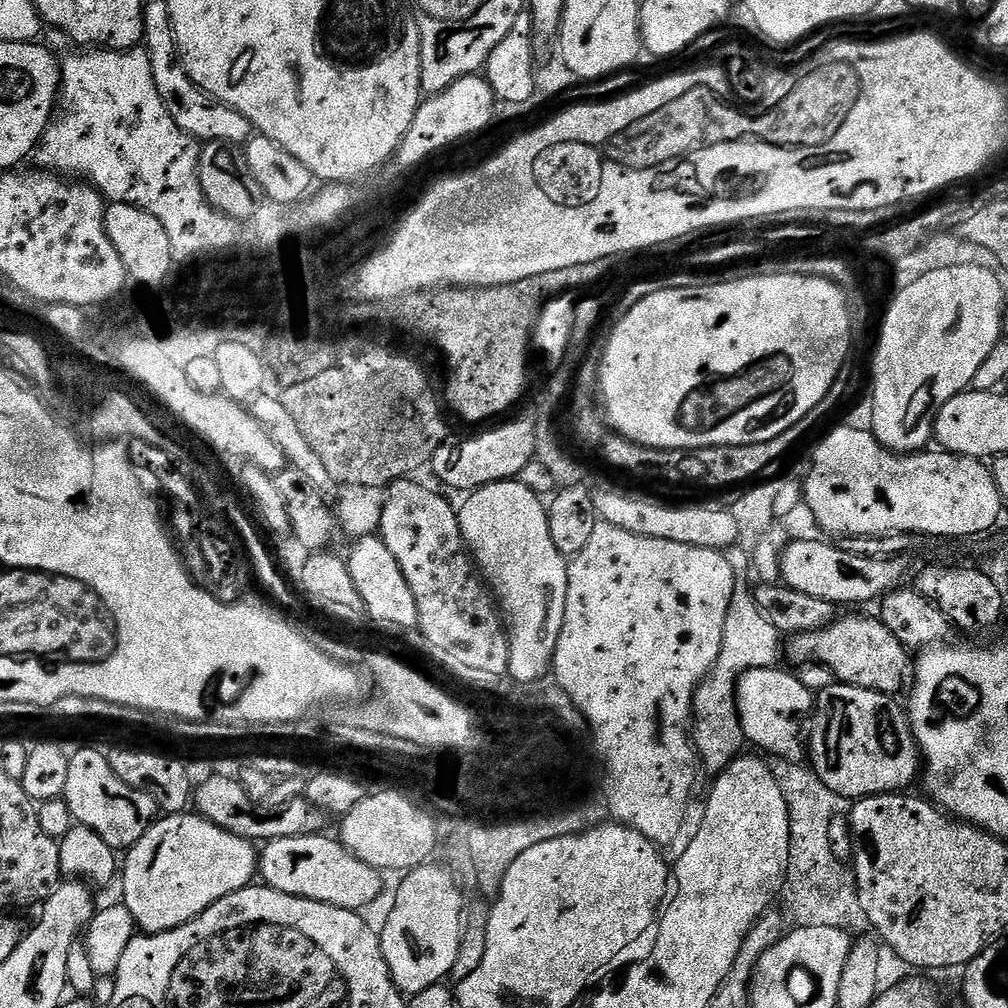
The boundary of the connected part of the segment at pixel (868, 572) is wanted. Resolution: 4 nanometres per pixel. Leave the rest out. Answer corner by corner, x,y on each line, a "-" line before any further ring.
793,539
788,544
780,557
783,583
794,590
802,590
802,594
811,594
813,598
822,598
822,602
837,606
864,604
867,600
876,602
892,589
901,587
903,580
900,579
904,576
903,559
850,554
835,543
824,540

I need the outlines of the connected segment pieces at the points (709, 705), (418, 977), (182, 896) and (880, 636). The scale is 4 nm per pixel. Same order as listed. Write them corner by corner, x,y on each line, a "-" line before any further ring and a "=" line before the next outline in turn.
744,586
737,587
736,597
730,602
730,610
726,610
726,626
722,626
722,650
714,662
714,666
704,676
704,681
696,688
692,699
692,715
694,717
694,747
698,760
718,774
741,755
746,741
744,731
740,728
740,715
736,705
736,681
751,668
775,668
782,660
782,634
770,622
766,622
766,614
758,610
755,595
750,594
=
429,862
412,869
391,904
384,929
378,932
380,949
396,988
411,998
441,983
458,958
462,933
460,892
446,869
=
168,814
157,819
142,834
134,847
127,849
122,860
118,885
124,891
123,904
128,907
137,929
141,933
169,932
206,911
218,898
234,894
249,887
258,876
258,848
251,840
230,834
205,816
199,814
=
858,614
843,616
837,617
817,631
802,632
789,637
784,646
787,660
789,658
796,666
807,663
824,664
839,683
896,694
903,682
905,685
910,670
908,650
892,635
879,617

